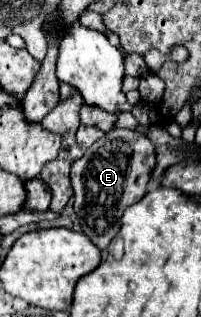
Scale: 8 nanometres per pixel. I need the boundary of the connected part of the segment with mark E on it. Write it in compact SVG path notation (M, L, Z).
M112 129L100 141L96 141L84 155L72 165L72 189L74 189L74 211L82 225L82 231L100 249L120 231L120 217L124 209L136 203L146 193L150 171L156 165L156 151L152 143L132 129Z

